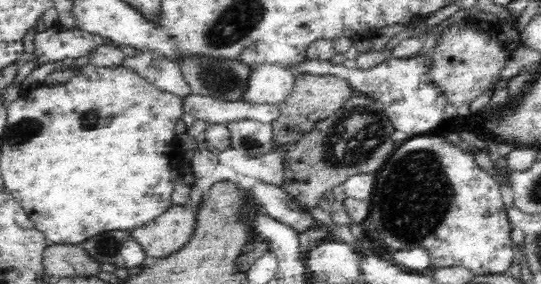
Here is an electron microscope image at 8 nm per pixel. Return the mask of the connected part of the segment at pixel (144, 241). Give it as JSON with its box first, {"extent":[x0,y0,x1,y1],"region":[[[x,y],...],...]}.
{"extent":[131,204,196,262],"region":[[[173,204],[162,215],[158,215],[158,219],[135,228],[131,233],[150,262],[180,251],[192,237],[196,225],[195,208],[189,204]]]}

